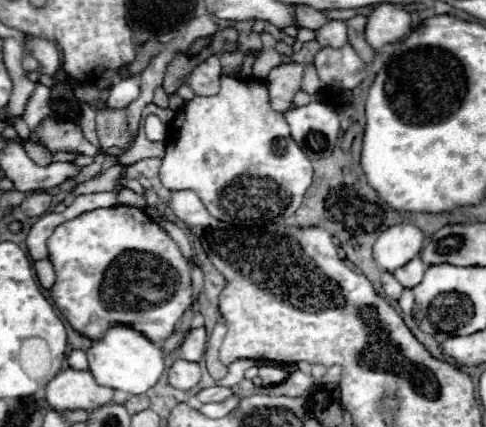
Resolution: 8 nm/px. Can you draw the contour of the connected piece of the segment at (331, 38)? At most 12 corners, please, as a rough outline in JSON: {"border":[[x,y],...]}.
{"border":[[327,20],[315,40],[321,46],[341,48],[347,42],[343,20]]}

